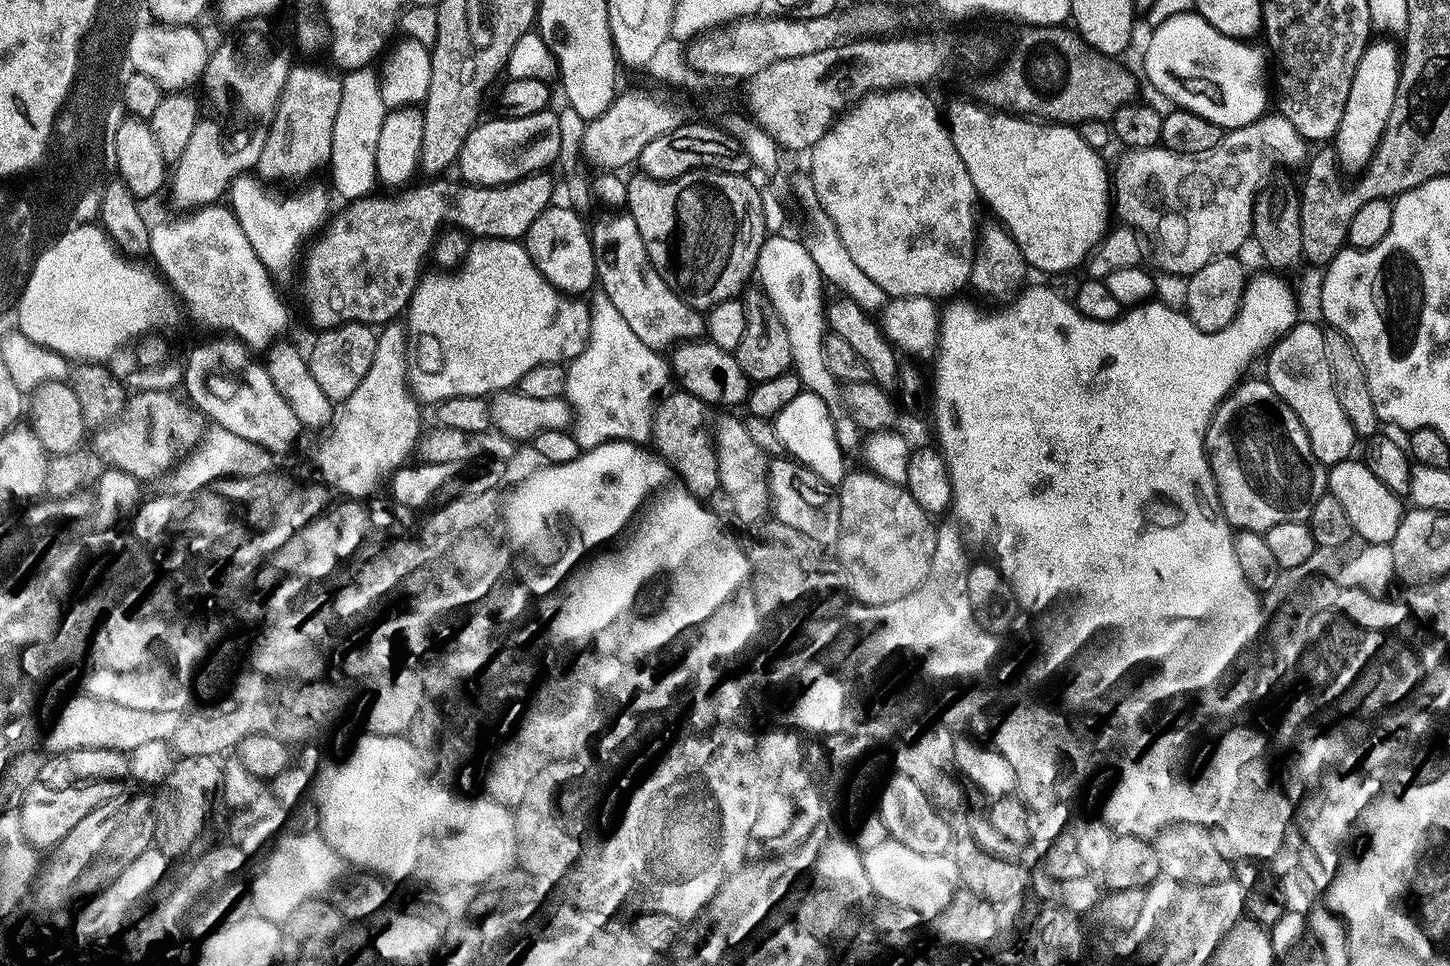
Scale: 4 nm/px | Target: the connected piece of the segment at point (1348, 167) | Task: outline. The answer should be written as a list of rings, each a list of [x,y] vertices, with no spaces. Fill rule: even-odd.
[[[1379,42],[1368,45],[1366,54],[1358,66],[1354,86],[1350,86],[1350,102],[1346,102],[1346,114],[1334,141],[1334,155],[1345,173],[1363,173],[1376,153],[1376,147],[1386,132],[1390,114],[1394,110],[1401,67],[1402,52],[1397,45],[1396,48],[1392,44]]]

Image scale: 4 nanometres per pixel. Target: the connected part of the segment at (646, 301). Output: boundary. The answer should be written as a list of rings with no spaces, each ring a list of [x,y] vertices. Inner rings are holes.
[[[604,214],[590,228],[592,249],[596,259],[596,278],[599,287],[614,302],[618,314],[626,318],[630,330],[655,352],[664,354],[677,346],[696,342],[705,335],[706,322],[701,313],[678,298],[670,286],[654,270],[646,254],[646,242],[638,234],[638,222],[627,214]]]

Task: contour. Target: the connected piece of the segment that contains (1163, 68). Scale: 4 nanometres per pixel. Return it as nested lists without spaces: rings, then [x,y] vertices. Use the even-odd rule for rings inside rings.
[[[1196,12],[1170,18],[1152,33],[1144,56],[1144,70],[1151,84],[1174,103],[1172,105],[1177,109],[1198,114],[1226,132],[1256,124],[1261,117],[1267,115],[1270,66],[1269,63],[1267,66],[1266,58],[1256,48],[1257,45],[1222,35]]]

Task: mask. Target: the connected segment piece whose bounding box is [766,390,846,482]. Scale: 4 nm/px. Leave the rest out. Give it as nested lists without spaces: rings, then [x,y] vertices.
[[[807,390],[795,392],[789,400],[767,417],[766,425],[772,436],[786,446],[791,463],[810,466],[810,470],[822,474],[822,478],[833,482],[844,479],[846,465],[838,434],[835,433],[835,424],[826,406],[813,392]]]

